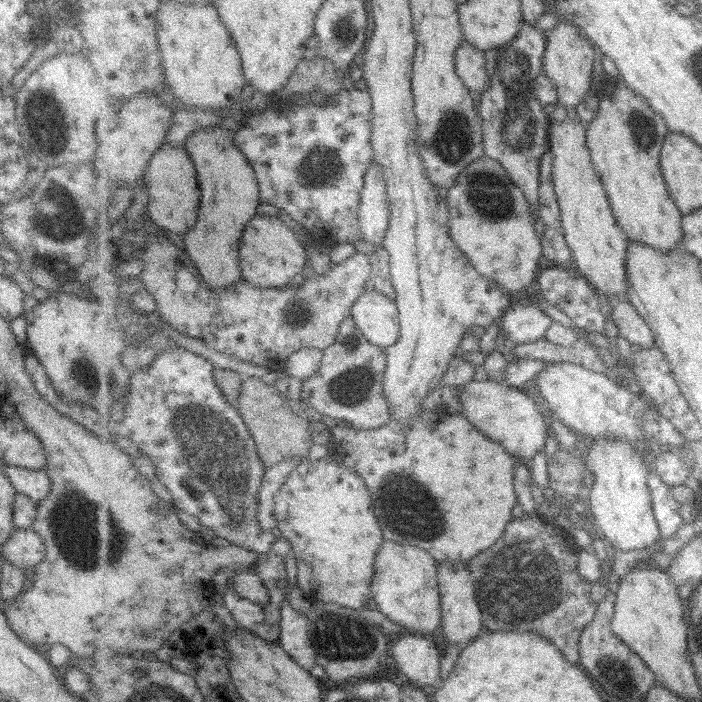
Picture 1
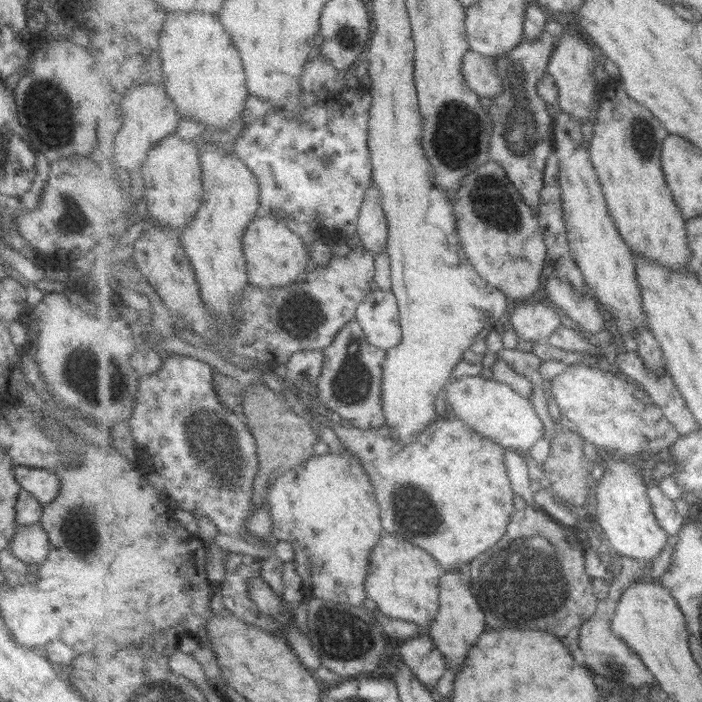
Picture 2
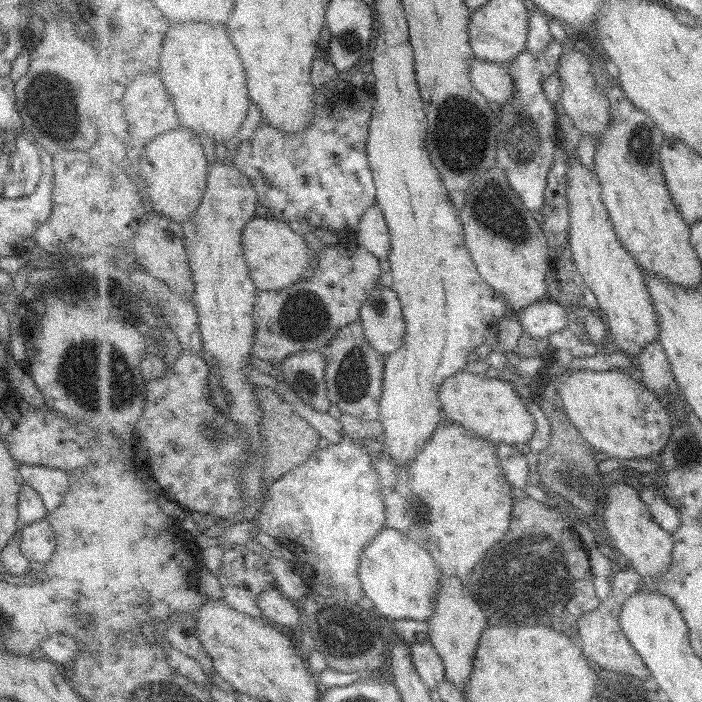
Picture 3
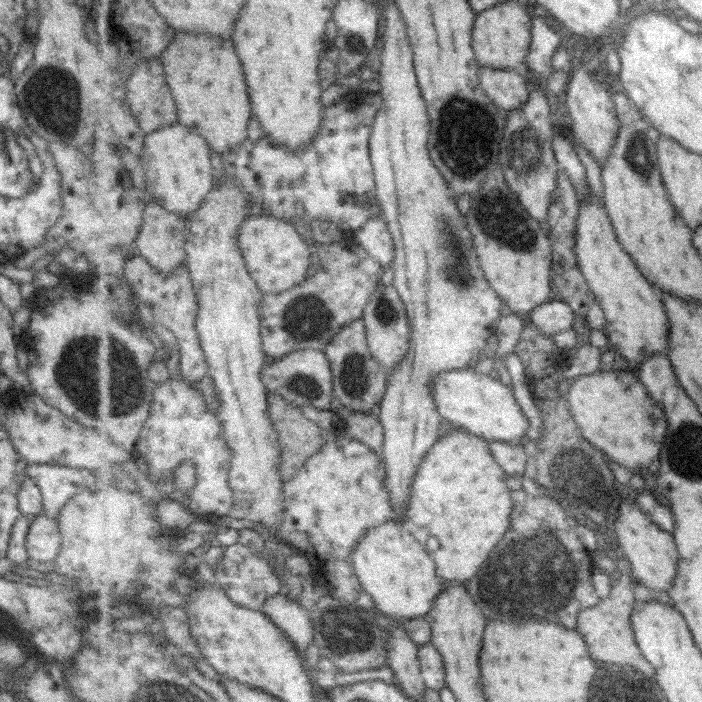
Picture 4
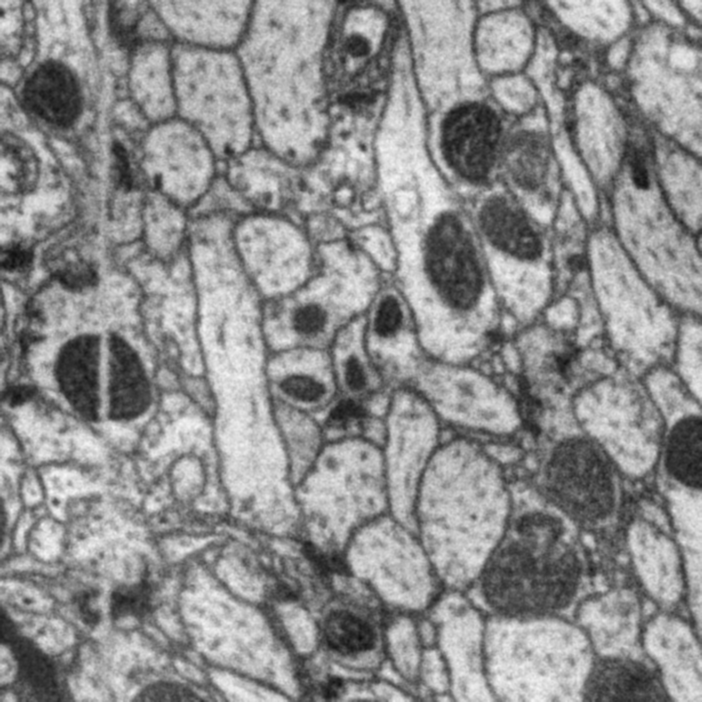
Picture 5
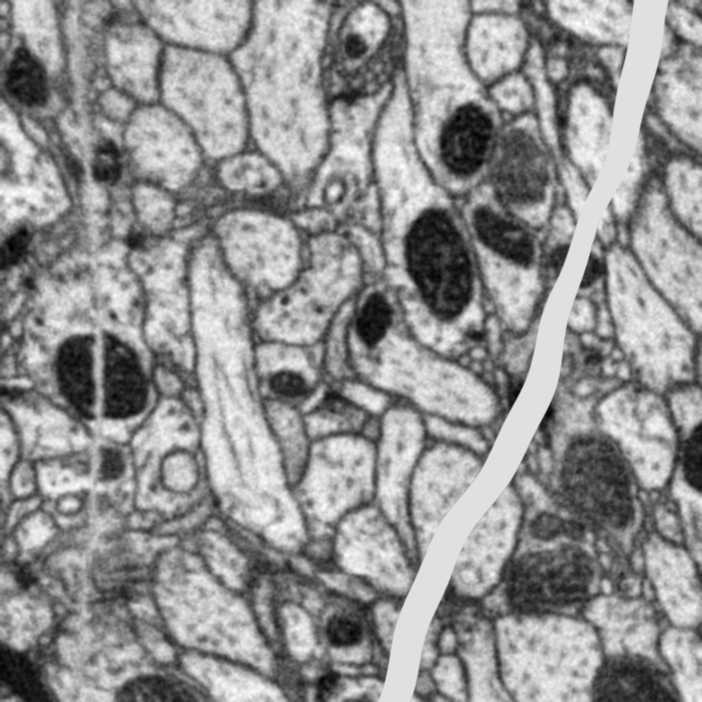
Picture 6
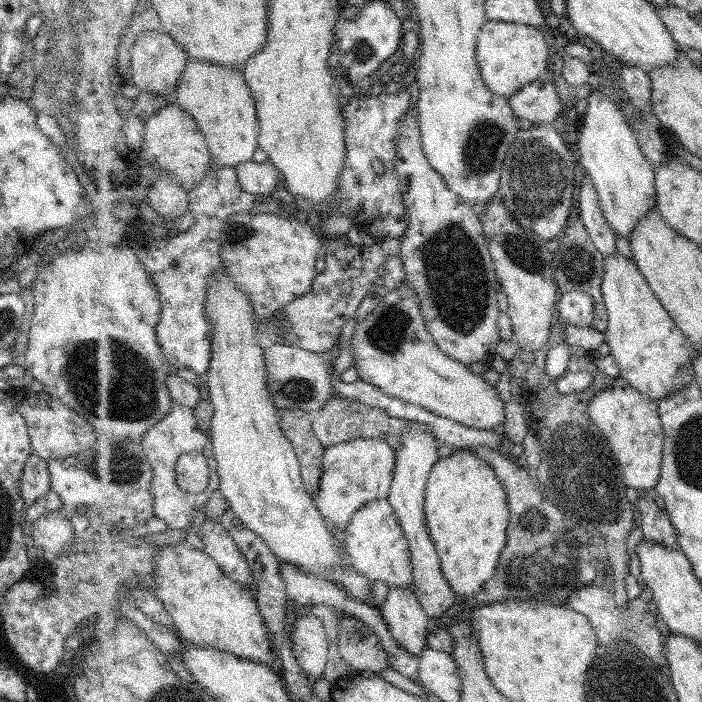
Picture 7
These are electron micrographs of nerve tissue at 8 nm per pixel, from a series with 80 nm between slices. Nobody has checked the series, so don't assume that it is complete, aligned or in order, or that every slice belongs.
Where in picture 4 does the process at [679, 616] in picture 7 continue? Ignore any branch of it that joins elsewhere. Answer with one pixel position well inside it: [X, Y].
[654, 556]

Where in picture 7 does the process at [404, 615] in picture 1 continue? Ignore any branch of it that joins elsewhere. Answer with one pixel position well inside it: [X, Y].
[376, 542]

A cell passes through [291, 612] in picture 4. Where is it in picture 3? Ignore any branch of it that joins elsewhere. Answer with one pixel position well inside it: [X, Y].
[288, 614]

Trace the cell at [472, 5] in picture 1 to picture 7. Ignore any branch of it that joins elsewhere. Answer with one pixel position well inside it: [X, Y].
[510, 55]

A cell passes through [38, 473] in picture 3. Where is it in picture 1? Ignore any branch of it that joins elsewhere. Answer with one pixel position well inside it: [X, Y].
[35, 485]

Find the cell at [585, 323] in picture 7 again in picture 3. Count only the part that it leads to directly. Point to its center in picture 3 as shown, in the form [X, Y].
[542, 320]

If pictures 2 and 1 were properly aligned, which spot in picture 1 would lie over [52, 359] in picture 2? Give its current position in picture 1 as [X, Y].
[52, 359]

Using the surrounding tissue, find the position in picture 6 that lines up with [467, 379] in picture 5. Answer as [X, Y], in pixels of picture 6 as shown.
[453, 373]

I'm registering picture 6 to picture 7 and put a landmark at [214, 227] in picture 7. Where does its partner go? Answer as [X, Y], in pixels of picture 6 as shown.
[204, 223]

